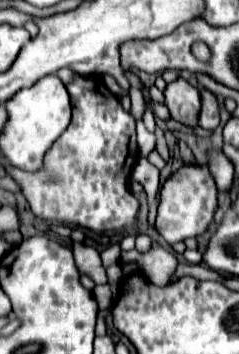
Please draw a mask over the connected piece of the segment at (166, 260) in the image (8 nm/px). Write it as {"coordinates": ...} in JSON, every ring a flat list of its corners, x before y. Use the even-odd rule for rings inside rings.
{"coordinates":[[153,241,150,250,144,254,138,250,121,251,120,259,136,262,140,270,144,270,144,274,150,276,150,282,154,286,166,286,170,282,170,274,176,270,176,264,178,264,174,254,168,254,168,250,157,241]]}

